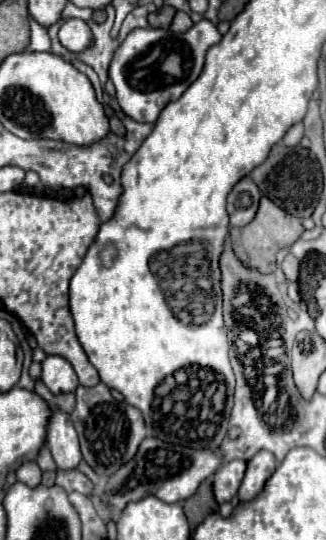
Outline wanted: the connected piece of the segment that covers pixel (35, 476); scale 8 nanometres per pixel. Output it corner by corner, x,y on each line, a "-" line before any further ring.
37,462
21,464
21,468
17,470
17,480
25,482
27,486
37,486
41,482
41,468
37,466

